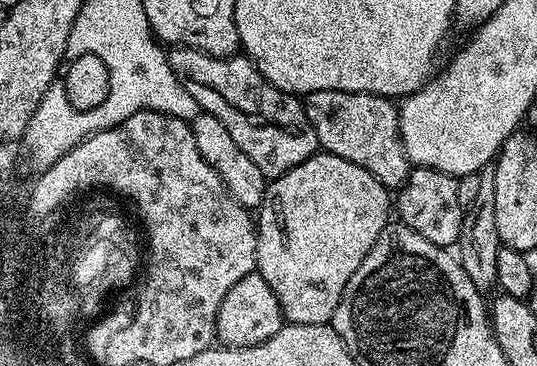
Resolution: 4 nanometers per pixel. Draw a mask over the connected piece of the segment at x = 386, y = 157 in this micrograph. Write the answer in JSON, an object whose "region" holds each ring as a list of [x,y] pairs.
{"region":[[[319,90],[310,92],[304,97],[305,113],[317,135],[317,143],[324,151],[335,154],[339,158],[347,158],[347,162],[355,162],[355,166],[363,166],[387,189],[397,190],[405,183],[411,171],[411,165],[405,147],[401,141],[399,130],[399,108],[388,96],[372,96],[370,92],[340,92],[339,90]]]}

